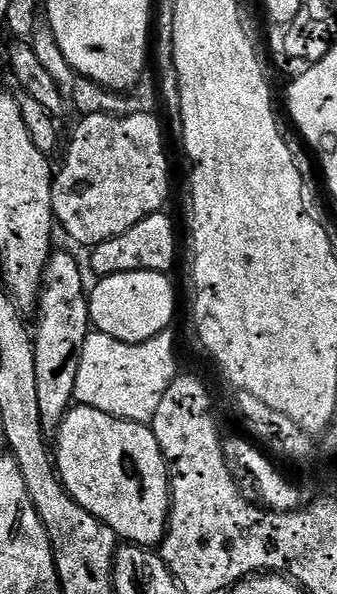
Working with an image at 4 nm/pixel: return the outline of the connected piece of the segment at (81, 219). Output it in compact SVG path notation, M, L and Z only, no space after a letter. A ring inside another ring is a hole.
M154 113L121 117L99 114L80 119L69 138L65 163L53 179L53 216L71 241L92 248L103 244L103 240L115 240L115 236L123 236L127 228L135 228L139 220L164 207L161 205L169 198L169 158L165 155L165 134L158 118Z

